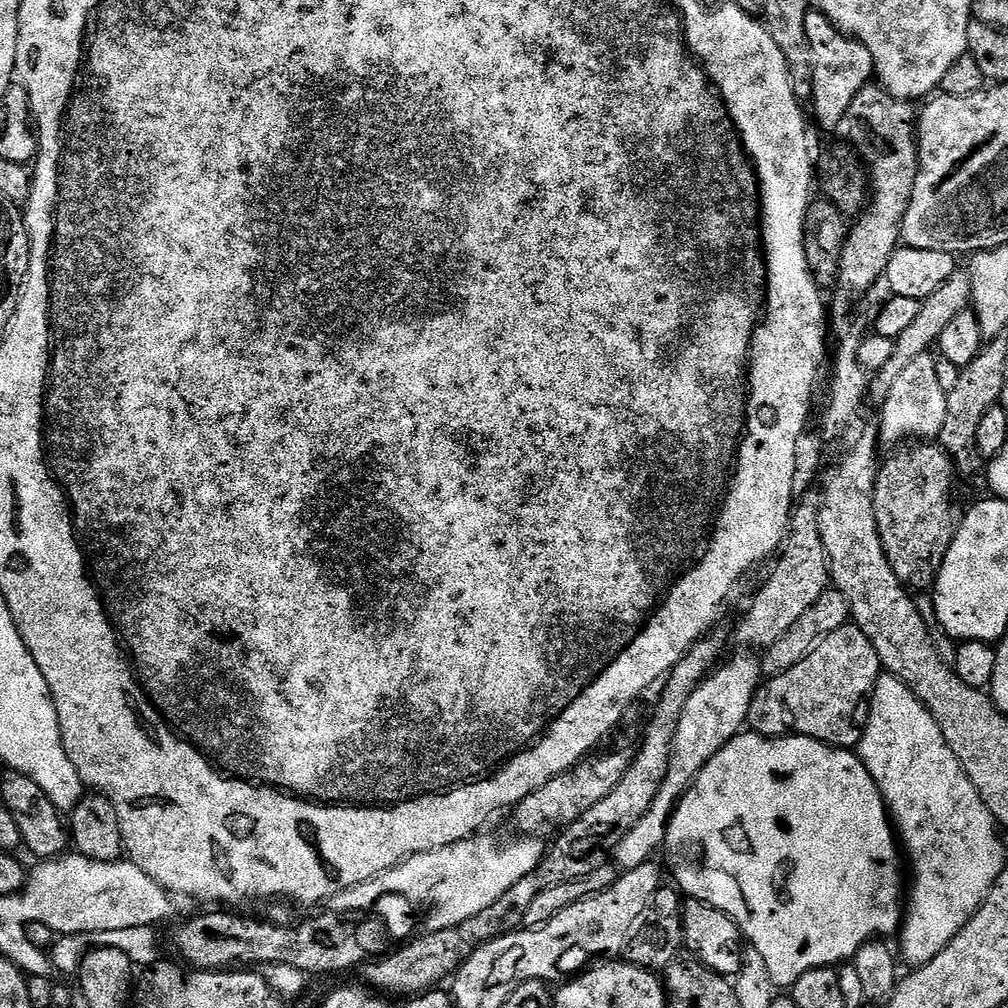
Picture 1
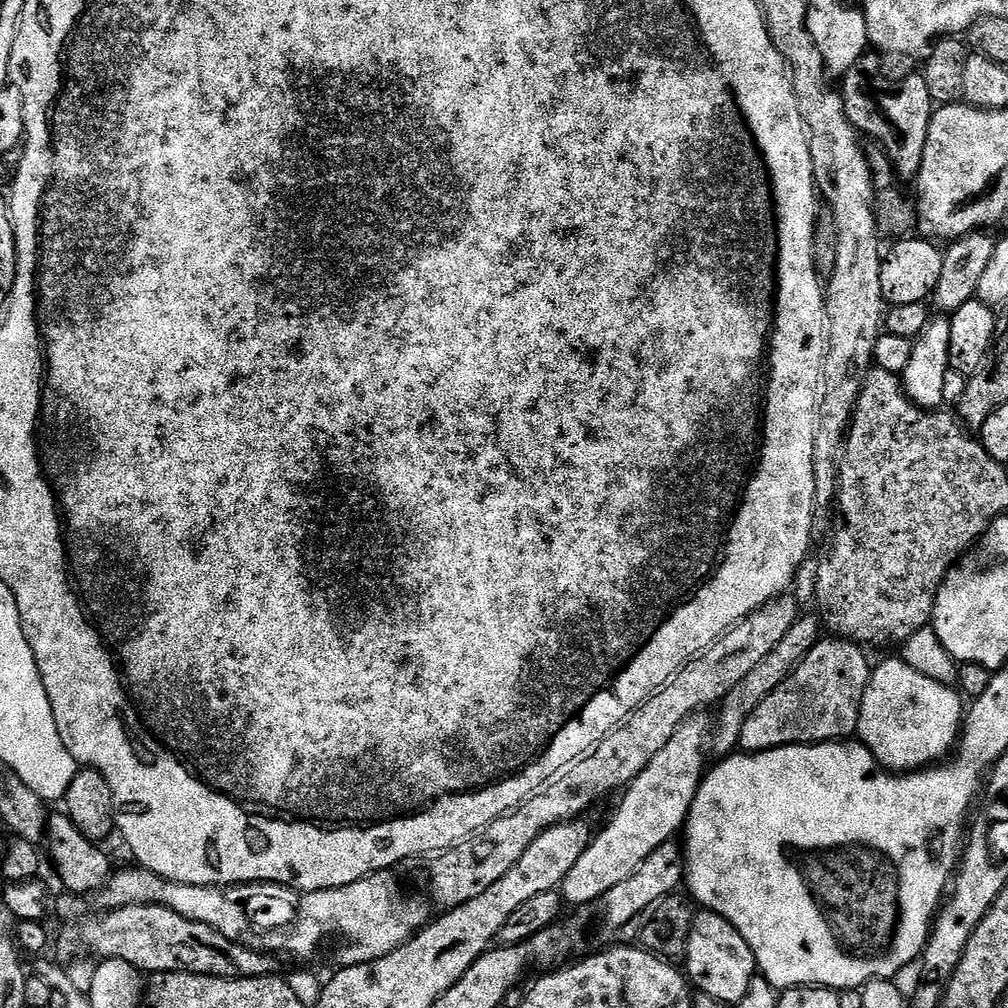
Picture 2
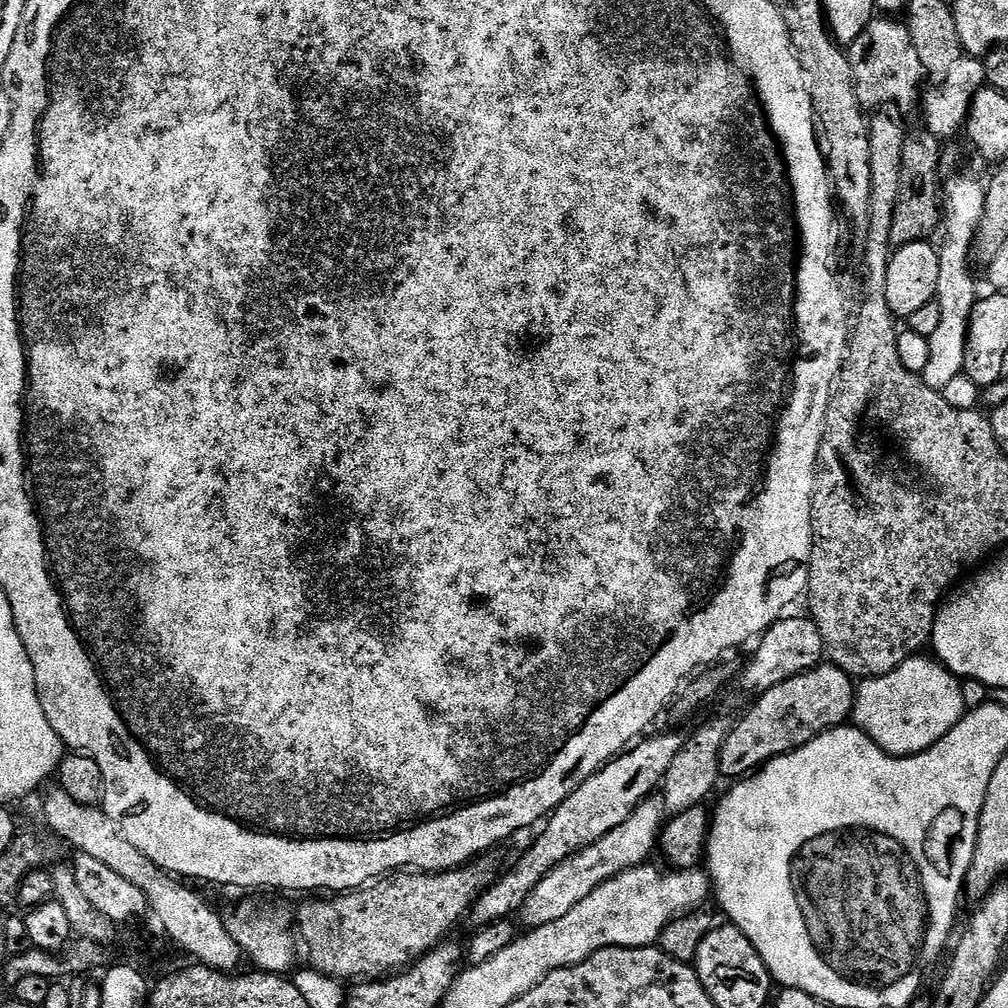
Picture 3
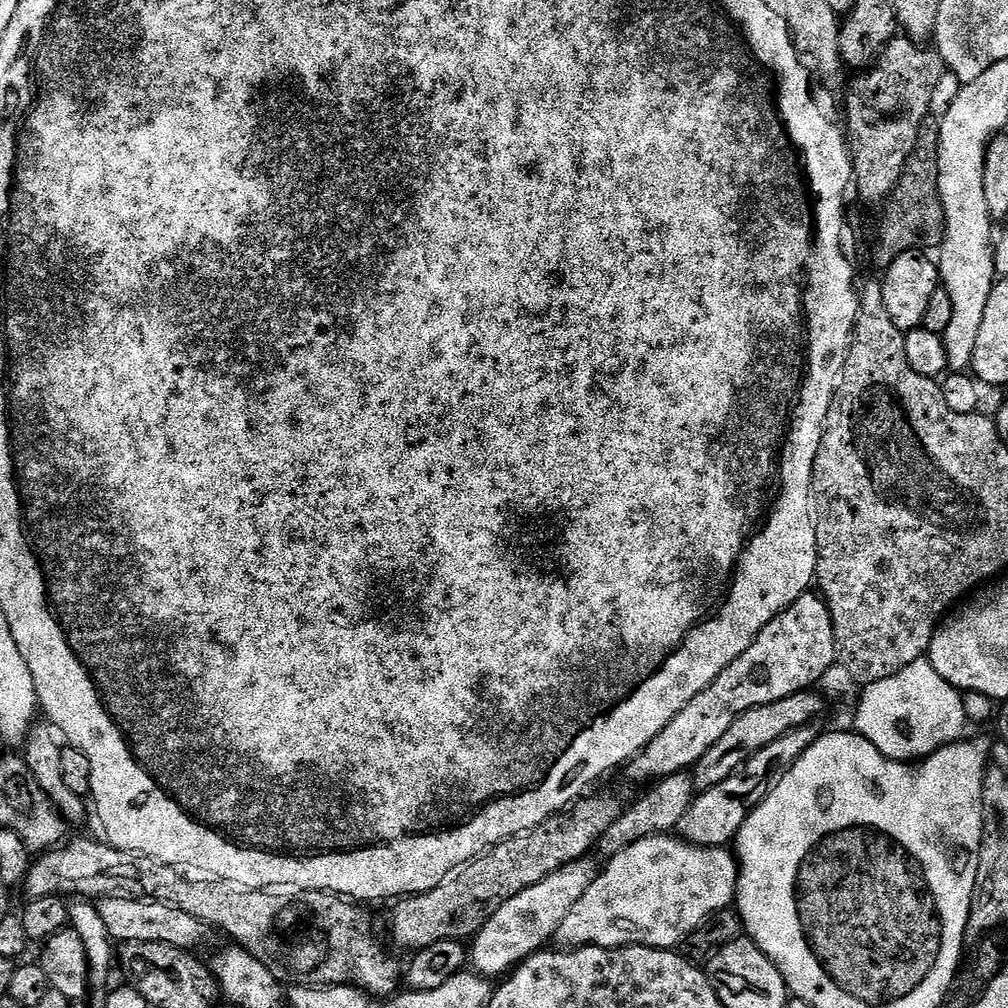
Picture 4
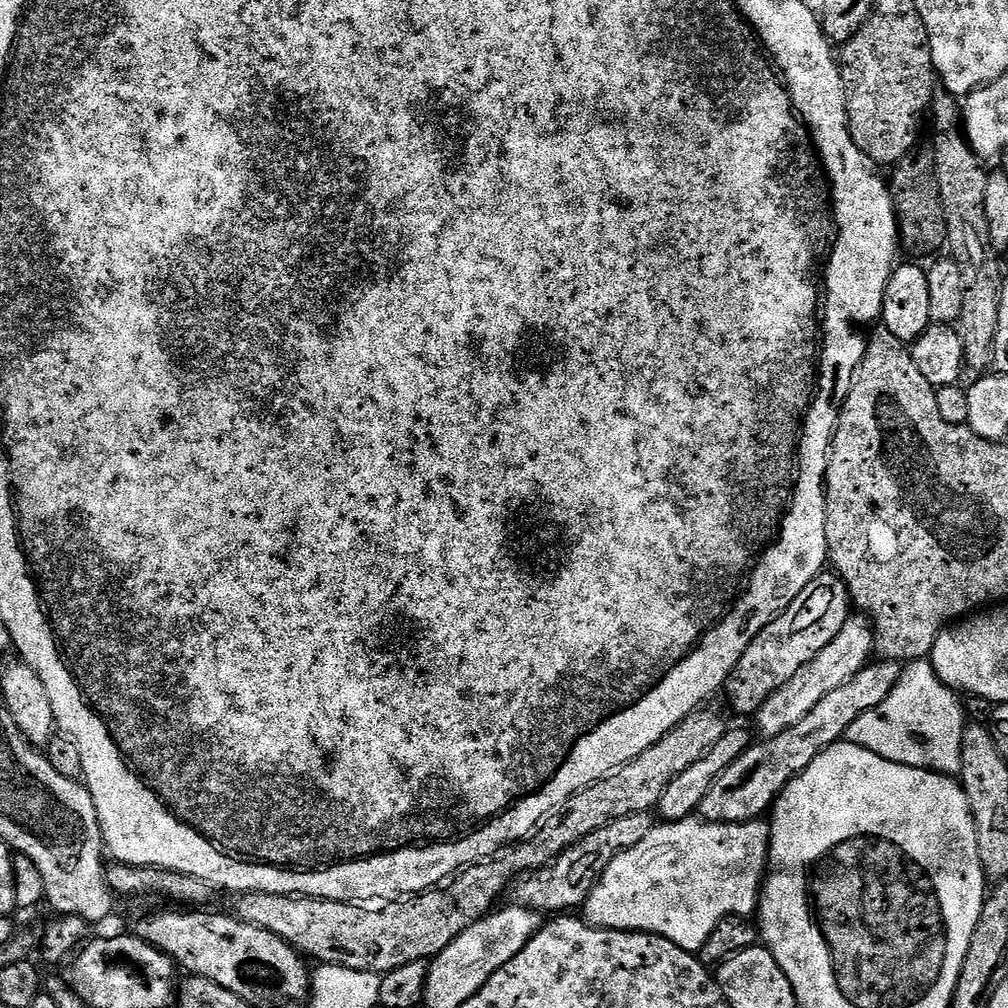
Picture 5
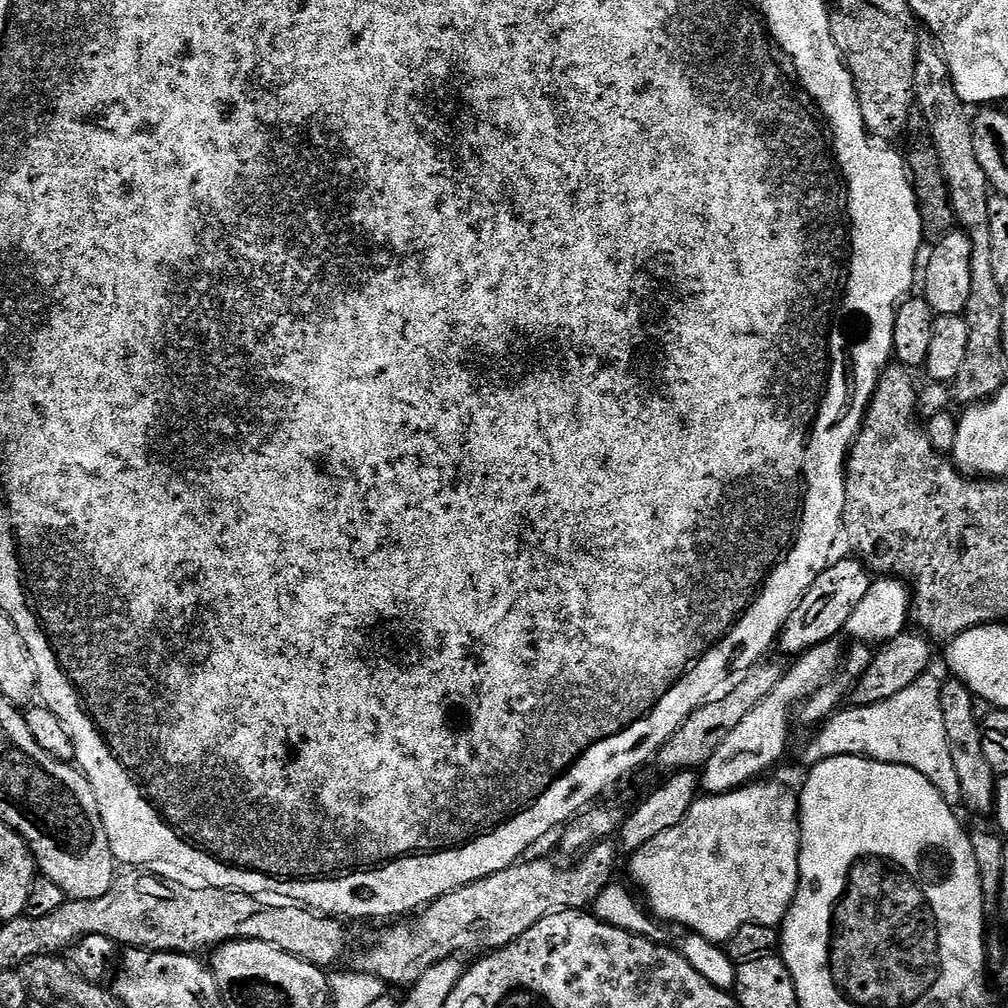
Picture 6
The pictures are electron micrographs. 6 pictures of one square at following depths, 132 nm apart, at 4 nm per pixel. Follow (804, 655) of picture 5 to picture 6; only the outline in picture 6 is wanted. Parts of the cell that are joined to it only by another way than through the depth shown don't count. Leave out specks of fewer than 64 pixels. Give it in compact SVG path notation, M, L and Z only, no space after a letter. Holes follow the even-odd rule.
M859 559L840 560L829 563L828 567L815 577L810 590L798 602L798 606L784 623L778 637L778 648L789 652L789 657L795 658L809 652L814 646L834 640L847 629L850 614L858 607L858 602L866 598L866 590L870 590L873 577L869 569Z

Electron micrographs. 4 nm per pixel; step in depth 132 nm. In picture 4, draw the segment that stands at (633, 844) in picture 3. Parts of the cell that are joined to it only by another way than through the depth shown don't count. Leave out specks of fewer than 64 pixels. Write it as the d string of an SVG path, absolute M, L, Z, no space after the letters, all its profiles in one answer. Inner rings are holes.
M592 858L575 860L542 878L534 886L514 894L484 923L470 944L470 964L479 975L485 978L498 978L521 964L527 956L532 956L545 947L547 940L556 935L562 918L570 914L570 906L590 890L598 875L598 864Z

